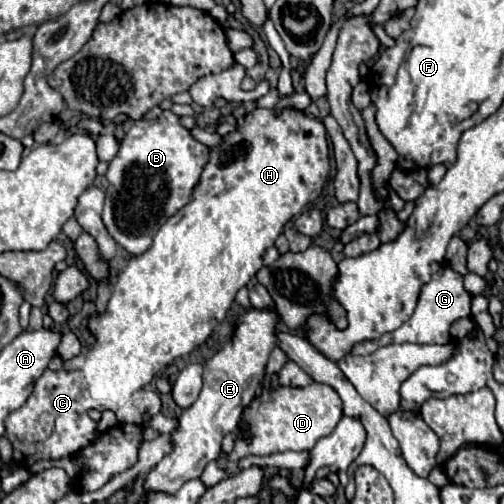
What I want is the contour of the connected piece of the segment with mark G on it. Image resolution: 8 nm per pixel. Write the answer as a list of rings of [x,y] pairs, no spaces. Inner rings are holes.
[[[441,268],[437,274],[433,274],[437,278],[433,278],[431,282],[427,282],[421,288],[419,294],[419,302],[417,308],[413,312],[413,316],[395,332],[386,333],[383,339],[365,341],[358,344],[358,355],[366,356],[377,350],[381,342],[384,344],[388,341],[388,345],[393,342],[417,342],[417,344],[449,344],[451,342],[451,334],[449,328],[455,320],[471,316],[471,294],[463,288],[463,276],[453,272],[451,268]]]

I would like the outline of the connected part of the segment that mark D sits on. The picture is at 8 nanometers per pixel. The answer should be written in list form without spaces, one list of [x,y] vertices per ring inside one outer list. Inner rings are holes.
[[[313,382],[305,388],[277,388],[277,390],[265,390],[261,398],[255,398],[243,416],[251,430],[241,432],[241,436],[235,442],[235,450],[227,458],[219,458],[213,464],[207,464],[207,468],[201,474],[201,482],[211,488],[219,484],[225,476],[237,474],[237,460],[247,454],[267,456],[273,452],[285,452],[285,450],[311,450],[319,438],[329,436],[333,428],[343,418],[343,404],[337,392],[327,386]]]

